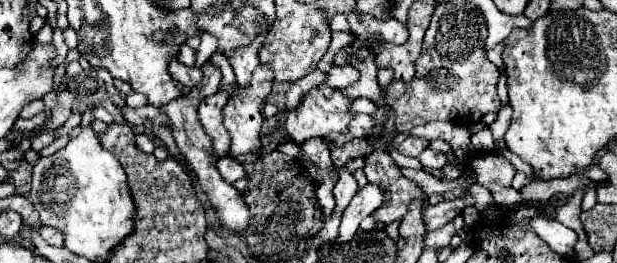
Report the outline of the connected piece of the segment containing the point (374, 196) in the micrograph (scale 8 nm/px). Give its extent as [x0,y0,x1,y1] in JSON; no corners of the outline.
[330,185,382,245]

